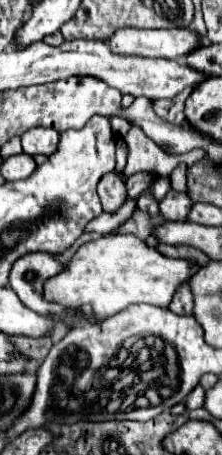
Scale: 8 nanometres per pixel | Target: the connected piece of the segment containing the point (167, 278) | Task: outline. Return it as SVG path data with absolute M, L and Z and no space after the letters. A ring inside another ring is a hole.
M120 233L82 245L66 271L44 283L44 297L70 307L68 311L76 311L80 305L90 303L94 315L104 319L136 303L168 307L180 283L188 283L196 269L200 269L198 263L160 255L156 247L146 245L146 241L136 235Z

